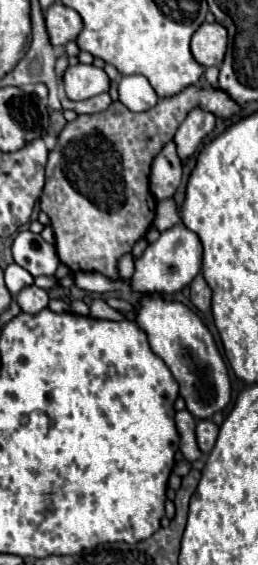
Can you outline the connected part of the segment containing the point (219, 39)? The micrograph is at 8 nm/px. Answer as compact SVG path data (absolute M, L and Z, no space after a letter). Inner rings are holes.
M203 23L193 39L191 39L191 53L195 61L203 67L223 63L223 55L227 49L227 29L219 23Z

